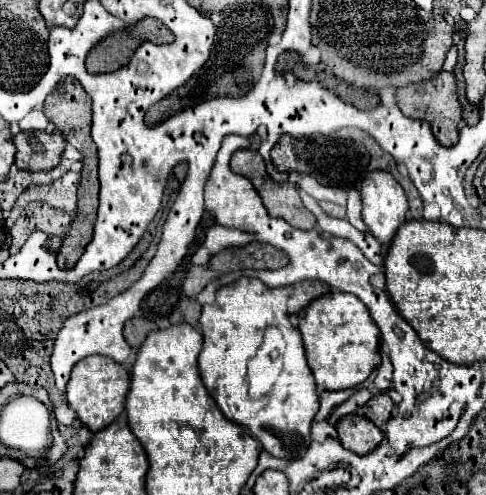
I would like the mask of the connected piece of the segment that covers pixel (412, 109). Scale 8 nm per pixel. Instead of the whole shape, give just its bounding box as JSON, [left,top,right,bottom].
[396,71,462,145]

